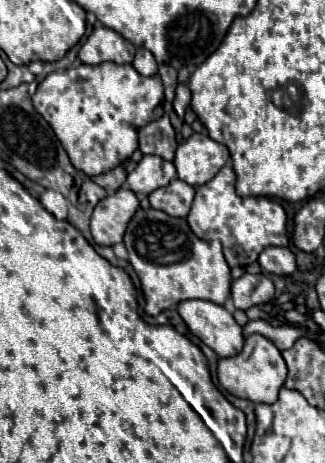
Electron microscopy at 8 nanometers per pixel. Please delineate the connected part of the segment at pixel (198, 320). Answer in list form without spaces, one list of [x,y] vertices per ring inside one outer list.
[[[189,299],[181,301],[177,311],[189,331],[211,347],[221,359],[237,355],[243,349],[241,327],[225,307],[203,299]]]

